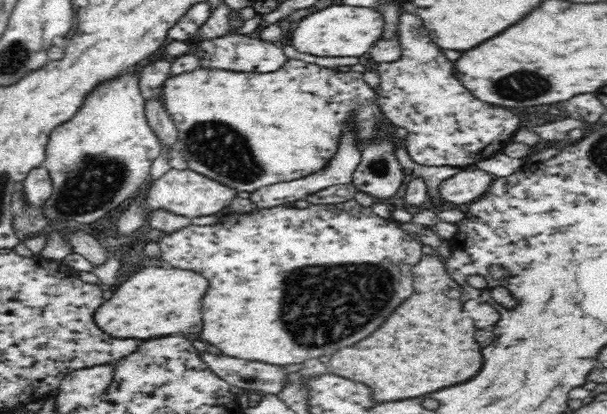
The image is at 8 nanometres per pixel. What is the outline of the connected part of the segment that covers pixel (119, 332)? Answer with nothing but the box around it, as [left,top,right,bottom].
[93,265,206,340]

